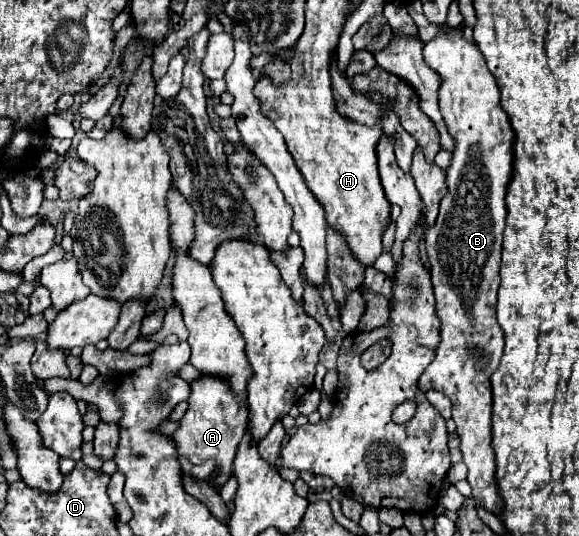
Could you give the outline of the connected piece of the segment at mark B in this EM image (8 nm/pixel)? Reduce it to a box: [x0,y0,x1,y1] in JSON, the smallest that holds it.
[419,27,515,513]

